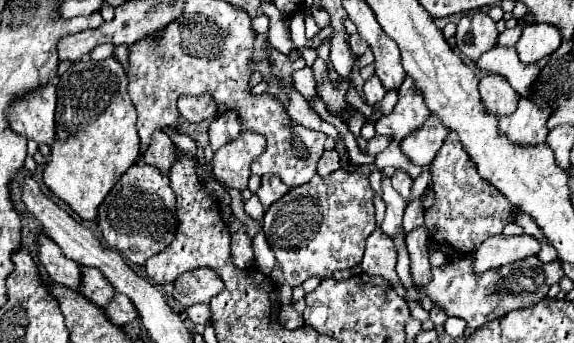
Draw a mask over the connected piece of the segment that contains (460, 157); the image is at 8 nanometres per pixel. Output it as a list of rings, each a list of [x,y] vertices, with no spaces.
[[[449,131],[443,147],[429,165],[429,173],[429,187],[435,191],[435,203],[425,209],[425,227],[435,243],[447,243],[455,251],[467,255],[487,237],[499,235],[507,223],[515,221],[519,209],[507,203],[507,197],[503,197],[491,183],[481,179],[455,131]]]

